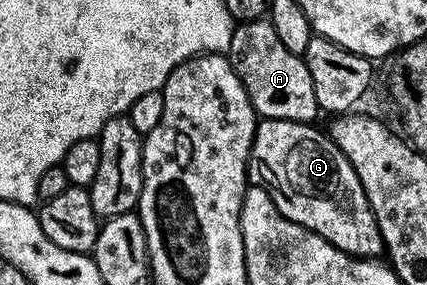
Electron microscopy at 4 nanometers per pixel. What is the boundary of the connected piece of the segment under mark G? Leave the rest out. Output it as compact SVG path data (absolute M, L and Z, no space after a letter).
M271 117L259 120L254 132L254 142L250 152L249 168L258 172L257 180L262 188L268 191L272 203L276 203L278 213L292 223L300 223L308 231L328 239L340 251L344 251L349 257L359 259L378 259L383 256L384 246L380 227L374 218L372 207L366 198L364 187L344 151L336 147L336 143L325 132L318 130L319 126L304 121L285 121L284 119L272 119Z

